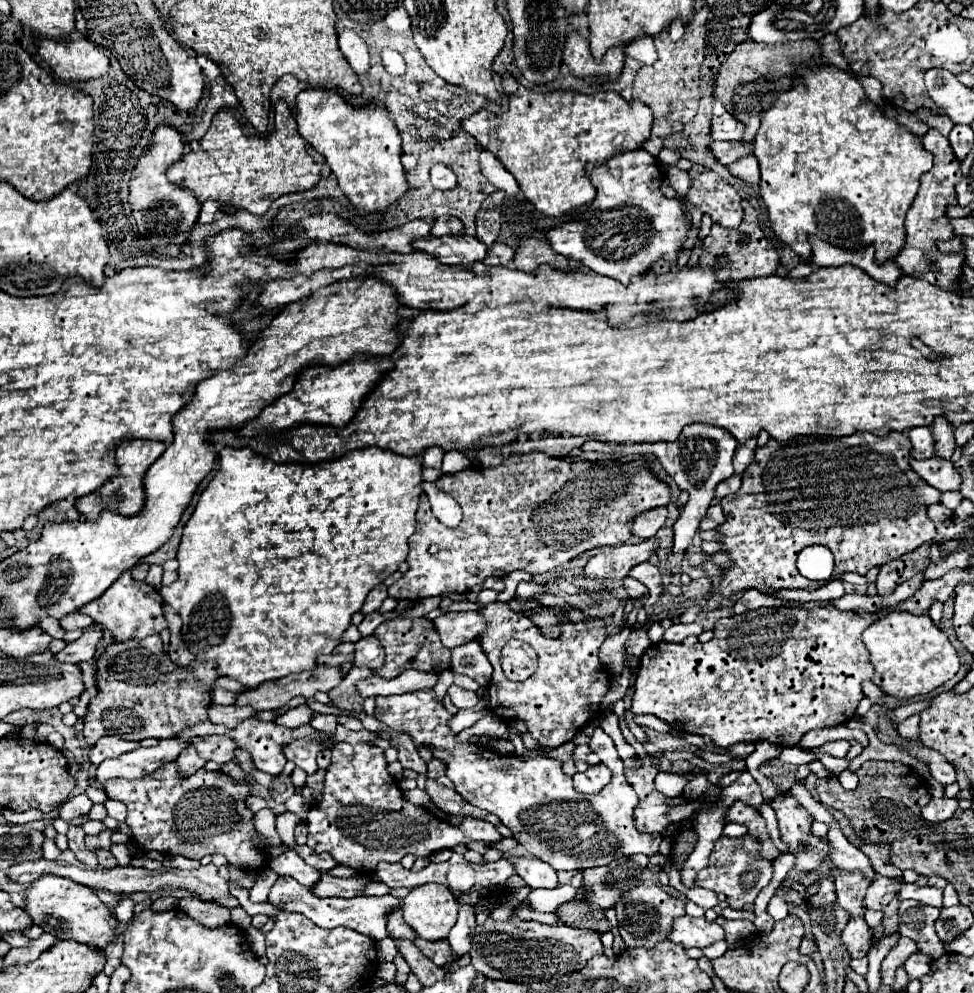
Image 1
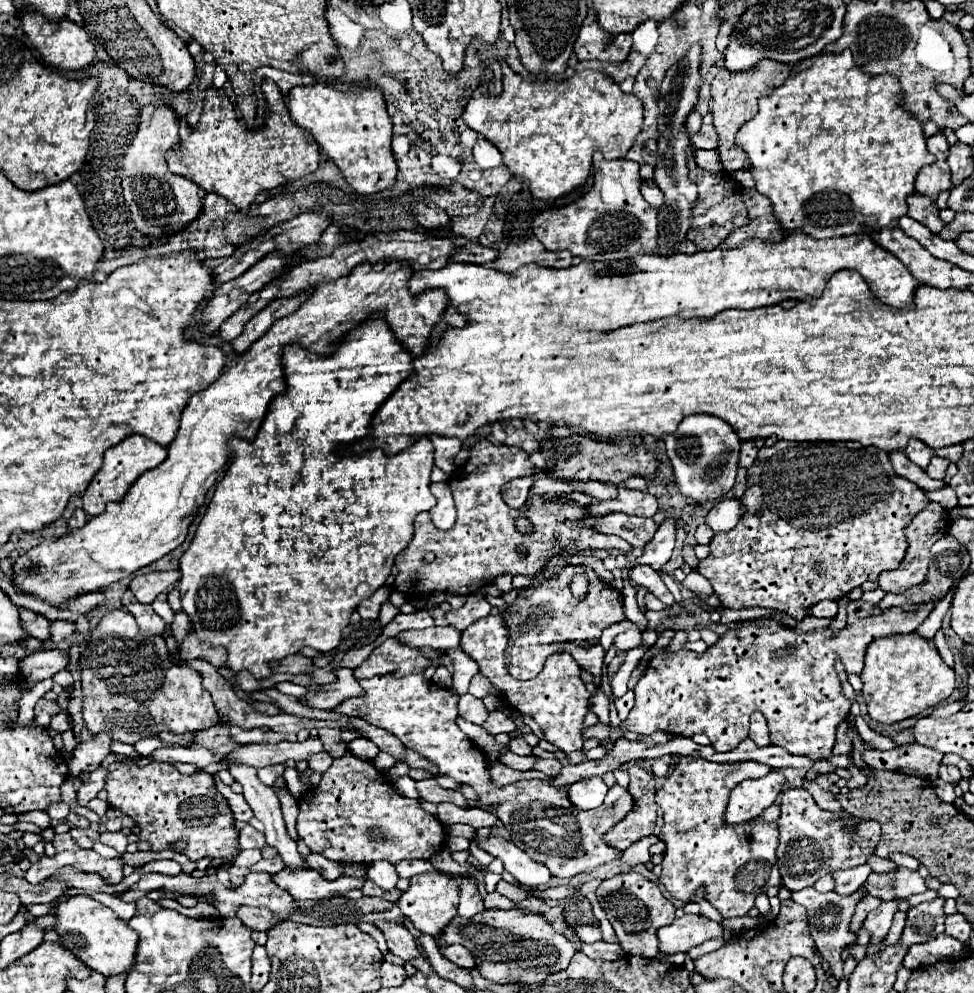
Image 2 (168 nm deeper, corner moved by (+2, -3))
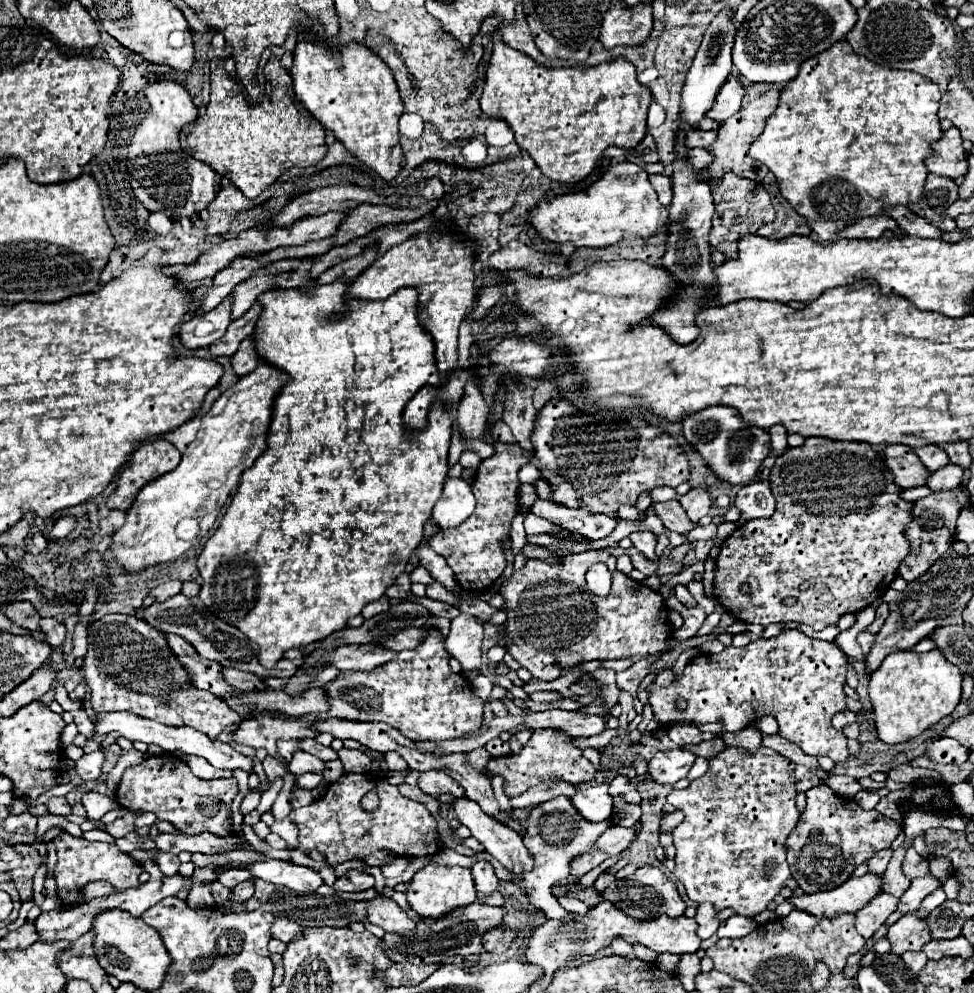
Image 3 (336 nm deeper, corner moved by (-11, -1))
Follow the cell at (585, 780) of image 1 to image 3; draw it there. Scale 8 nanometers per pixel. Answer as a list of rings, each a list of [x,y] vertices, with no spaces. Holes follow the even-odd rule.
[[[607,783],[587,785],[587,787],[581,787],[575,793],[575,797],[571,797],[573,807],[577,809],[577,813],[581,813],[581,817],[585,817],[585,821],[601,823],[611,817],[613,799],[607,793],[607,789],[609,789]]]

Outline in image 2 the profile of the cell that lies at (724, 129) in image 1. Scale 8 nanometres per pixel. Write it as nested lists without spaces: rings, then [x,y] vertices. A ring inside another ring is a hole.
[[[702,125],[700,131],[692,137],[692,145],[696,149],[716,149],[716,143],[718,143],[718,135],[712,125]]]

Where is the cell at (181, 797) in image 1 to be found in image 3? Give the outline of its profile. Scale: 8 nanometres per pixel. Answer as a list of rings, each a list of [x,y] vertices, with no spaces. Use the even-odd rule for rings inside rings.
[[[163,753],[149,755],[143,763],[125,769],[115,799],[133,813],[153,811],[161,821],[173,823],[181,833],[197,835],[209,831],[227,837],[231,835],[231,803],[237,793],[235,777],[203,781],[191,773],[185,761],[177,759],[173,753]]]

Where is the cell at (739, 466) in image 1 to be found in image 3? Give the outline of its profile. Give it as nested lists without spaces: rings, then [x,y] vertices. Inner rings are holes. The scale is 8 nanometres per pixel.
[[[773,425],[769,429],[771,435],[771,445],[773,445],[773,455],[781,455],[789,445],[787,445],[787,429],[781,425]]]

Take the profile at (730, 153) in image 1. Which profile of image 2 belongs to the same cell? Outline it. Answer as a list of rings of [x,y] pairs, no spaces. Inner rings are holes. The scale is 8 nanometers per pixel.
[[[696,149],[696,165],[700,169],[706,169],[706,171],[718,171],[718,169],[722,169],[720,167],[720,157],[716,155],[716,149],[710,149],[710,151]]]

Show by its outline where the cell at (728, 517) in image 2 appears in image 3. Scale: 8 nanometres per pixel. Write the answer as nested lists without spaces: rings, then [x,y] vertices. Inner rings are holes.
[[[753,481],[743,485],[737,493],[735,507],[743,511],[741,517],[745,519],[759,519],[769,517],[775,511],[775,497],[767,481]]]

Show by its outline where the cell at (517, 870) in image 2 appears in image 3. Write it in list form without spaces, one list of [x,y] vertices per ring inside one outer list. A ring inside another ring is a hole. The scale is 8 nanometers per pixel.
[[[459,797],[451,803],[451,809],[455,811],[455,817],[459,819],[461,825],[471,829],[471,835],[485,847],[487,853],[491,853],[491,857],[495,857],[503,867],[507,867],[513,873],[525,873],[529,869],[533,869],[533,857],[529,855],[529,851],[523,845],[523,839],[509,827],[505,827],[503,823],[495,821],[493,817],[485,815],[481,811],[481,807],[475,801],[469,801],[467,797]]]

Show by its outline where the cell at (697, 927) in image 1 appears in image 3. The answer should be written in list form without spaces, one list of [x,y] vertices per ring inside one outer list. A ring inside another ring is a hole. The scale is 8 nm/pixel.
[[[599,901],[585,915],[569,913],[561,921],[547,919],[543,925],[539,925],[531,933],[529,945],[525,949],[525,957],[527,957],[529,963],[545,967],[547,975],[553,977],[557,969],[565,967],[573,959],[583,957],[583,955],[595,955],[597,951],[609,947],[615,937],[623,937],[631,945],[635,945],[635,943],[643,945],[651,951],[655,951],[657,955],[661,955],[661,953],[675,953],[675,955],[695,953],[695,951],[699,951],[699,945],[701,945],[701,939],[697,937],[695,919],[681,915],[681,917],[675,917],[675,919],[655,917],[655,919],[649,919],[649,921],[637,921],[637,919],[621,913],[621,909],[617,909],[613,903]]]

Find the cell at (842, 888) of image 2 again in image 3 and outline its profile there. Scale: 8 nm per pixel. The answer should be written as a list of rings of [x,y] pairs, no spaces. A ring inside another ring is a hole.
[[[893,849],[877,851],[877,853],[867,861],[869,871],[885,871],[885,869],[887,869],[887,863],[889,863],[889,859],[891,859],[891,855],[893,855]]]

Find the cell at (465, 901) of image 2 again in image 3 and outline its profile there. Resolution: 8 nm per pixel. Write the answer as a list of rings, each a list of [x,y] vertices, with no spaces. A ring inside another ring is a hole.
[[[475,861],[475,865],[471,867],[473,871],[473,879],[475,879],[475,887],[479,893],[493,893],[499,885],[499,879],[495,877],[493,865],[489,861]]]

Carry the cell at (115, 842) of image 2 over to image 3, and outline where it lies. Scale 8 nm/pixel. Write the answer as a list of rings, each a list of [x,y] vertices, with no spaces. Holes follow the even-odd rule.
[[[125,813],[123,817],[119,817],[119,819],[115,819],[113,823],[109,823],[109,825],[105,825],[105,831],[111,835],[111,837],[125,837],[127,833],[131,833],[133,829],[135,829],[135,813]]]

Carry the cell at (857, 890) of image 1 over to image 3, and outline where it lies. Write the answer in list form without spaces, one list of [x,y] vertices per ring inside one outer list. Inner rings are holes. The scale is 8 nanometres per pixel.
[[[911,847],[907,849],[907,855],[905,855],[905,861],[903,861],[903,873],[907,879],[915,879],[915,877],[921,877],[921,875],[927,875],[929,873],[929,865],[921,859],[919,859],[919,853]]]

